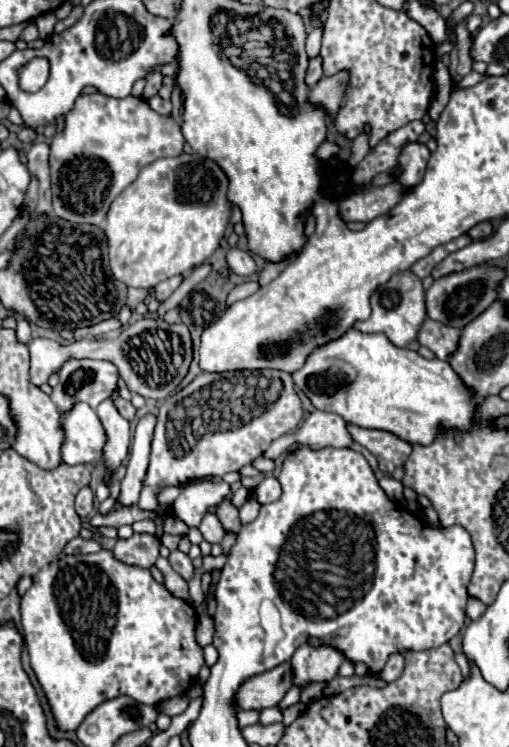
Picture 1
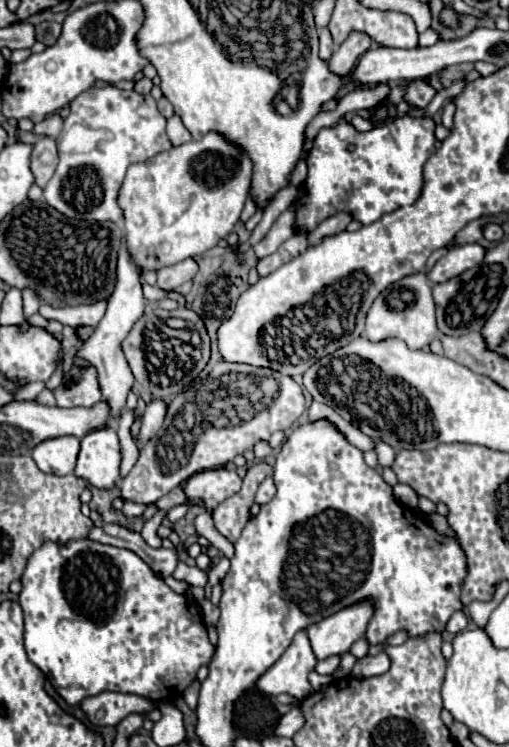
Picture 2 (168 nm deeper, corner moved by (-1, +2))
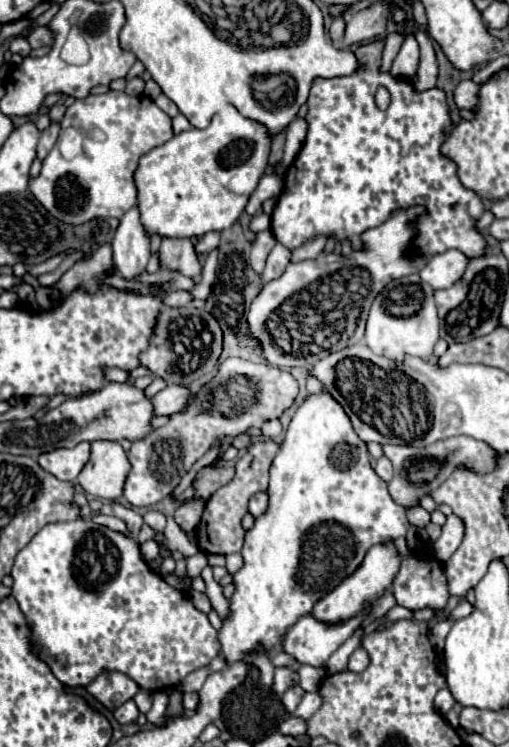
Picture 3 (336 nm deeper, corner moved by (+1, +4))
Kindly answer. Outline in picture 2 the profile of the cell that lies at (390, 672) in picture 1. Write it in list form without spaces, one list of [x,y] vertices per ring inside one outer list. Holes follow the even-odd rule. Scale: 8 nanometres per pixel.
[[[379,652],[377,656],[365,656],[361,660],[355,662],[351,674],[355,678],[371,678],[371,676],[379,676],[379,674],[385,674],[391,666],[391,660],[385,652]]]

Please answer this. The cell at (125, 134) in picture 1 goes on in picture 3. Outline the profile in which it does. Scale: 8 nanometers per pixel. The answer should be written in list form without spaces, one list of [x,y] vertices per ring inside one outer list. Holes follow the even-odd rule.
[[[115,90],[105,94],[89,94],[87,98],[75,100],[67,108],[60,122],[59,148],[53,148],[43,160],[41,174],[29,182],[29,190],[53,216],[57,216],[57,220],[67,224],[83,224],[93,218],[121,218],[137,202],[137,190],[133,184],[137,160],[153,148],[163,146],[171,140],[171,136],[171,118],[151,98],[129,96]]]

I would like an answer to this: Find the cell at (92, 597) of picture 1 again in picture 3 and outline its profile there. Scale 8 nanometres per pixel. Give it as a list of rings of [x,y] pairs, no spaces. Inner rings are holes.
[[[79,518],[73,522],[47,524],[17,554],[11,576],[15,580],[11,588],[13,596],[31,630],[33,654],[69,688],[87,686],[99,674],[117,670],[135,680],[143,690],[169,690],[219,654],[217,630],[209,618],[193,606],[189,596],[171,588],[159,574],[151,572],[133,538],[109,532],[93,520]]]

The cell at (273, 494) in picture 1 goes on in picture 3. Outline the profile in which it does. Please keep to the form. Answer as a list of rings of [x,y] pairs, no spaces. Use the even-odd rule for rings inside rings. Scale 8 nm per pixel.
[[[267,492],[253,494],[249,500],[249,512],[253,516],[261,516],[261,512],[265,512],[265,508],[267,508]]]

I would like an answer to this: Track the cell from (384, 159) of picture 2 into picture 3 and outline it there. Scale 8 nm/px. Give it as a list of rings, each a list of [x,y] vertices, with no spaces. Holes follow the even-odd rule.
[[[367,44],[355,50],[357,58],[365,64],[353,76],[331,78],[331,80],[315,80],[309,94],[309,114],[307,114],[307,138],[285,174],[285,188],[277,200],[277,206],[271,214],[271,232],[273,236],[295,250],[309,238],[317,234],[335,236],[337,240],[349,238],[353,248],[361,248],[359,234],[367,228],[383,224],[393,210],[407,208],[413,204],[427,206],[427,214],[419,218],[419,234],[415,238],[415,248],[421,254],[439,254],[449,248],[457,248],[465,252],[469,258],[485,254],[483,236],[473,230],[475,220],[483,214],[483,202],[475,192],[469,192],[461,186],[457,178],[457,166],[447,166],[443,172],[443,164],[453,164],[449,158],[443,158],[439,148],[445,140],[445,132],[451,130],[451,118],[445,104],[445,94],[437,88],[427,92],[415,92],[413,84],[403,78],[393,78],[391,74],[379,74],[383,44]],[[377,86],[385,86],[391,94],[391,104],[387,110],[379,110],[375,104]]]

